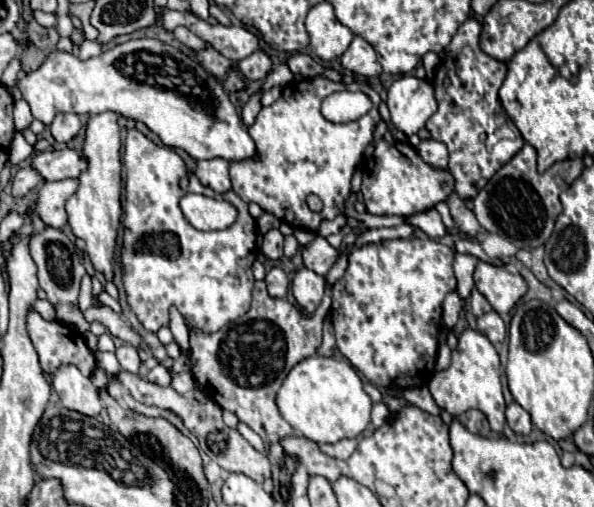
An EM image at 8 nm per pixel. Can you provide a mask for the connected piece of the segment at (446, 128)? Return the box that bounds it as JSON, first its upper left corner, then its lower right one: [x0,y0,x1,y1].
[425,19,525,199]

